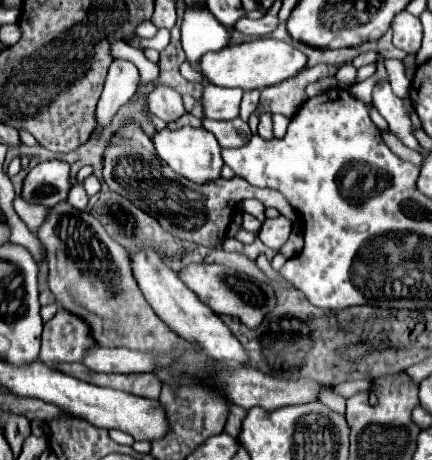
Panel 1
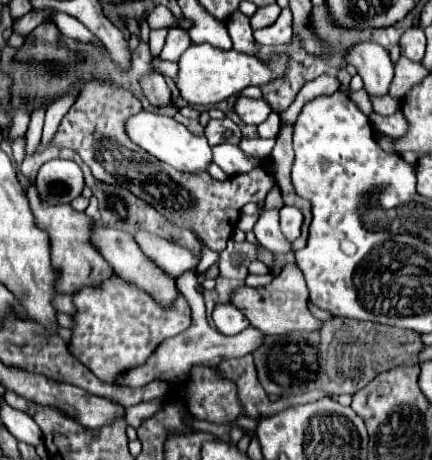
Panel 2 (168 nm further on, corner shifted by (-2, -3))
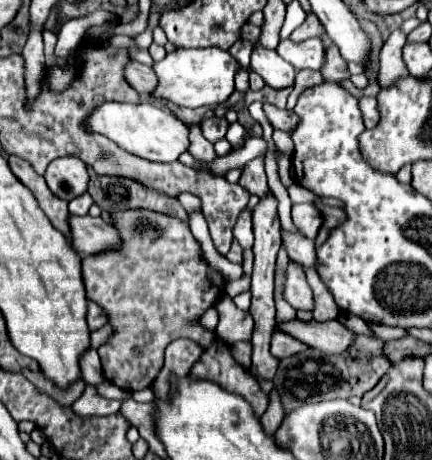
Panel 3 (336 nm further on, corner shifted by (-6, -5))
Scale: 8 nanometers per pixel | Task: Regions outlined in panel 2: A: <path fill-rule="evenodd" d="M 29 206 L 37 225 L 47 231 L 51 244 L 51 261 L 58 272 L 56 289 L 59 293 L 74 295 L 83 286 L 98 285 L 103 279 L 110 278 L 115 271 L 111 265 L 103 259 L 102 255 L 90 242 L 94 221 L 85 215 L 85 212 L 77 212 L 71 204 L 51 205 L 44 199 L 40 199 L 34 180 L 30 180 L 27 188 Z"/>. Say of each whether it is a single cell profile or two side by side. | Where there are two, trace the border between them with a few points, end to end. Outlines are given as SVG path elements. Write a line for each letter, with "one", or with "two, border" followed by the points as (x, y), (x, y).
A: one

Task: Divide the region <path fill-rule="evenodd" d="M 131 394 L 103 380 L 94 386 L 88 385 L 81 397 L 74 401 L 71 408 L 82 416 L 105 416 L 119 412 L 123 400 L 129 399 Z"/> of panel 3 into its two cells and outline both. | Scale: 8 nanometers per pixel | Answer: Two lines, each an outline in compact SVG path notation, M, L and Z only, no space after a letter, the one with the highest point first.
M103 380L100 383L96 383L94 386L95 390L97 390L97 394L103 397L103 399L125 400L131 397L129 392L119 389L119 387L116 387L111 381Z
M88 385L81 397L74 401L70 407L82 416L105 416L119 412L122 404L123 400L103 399L97 394L95 386Z

